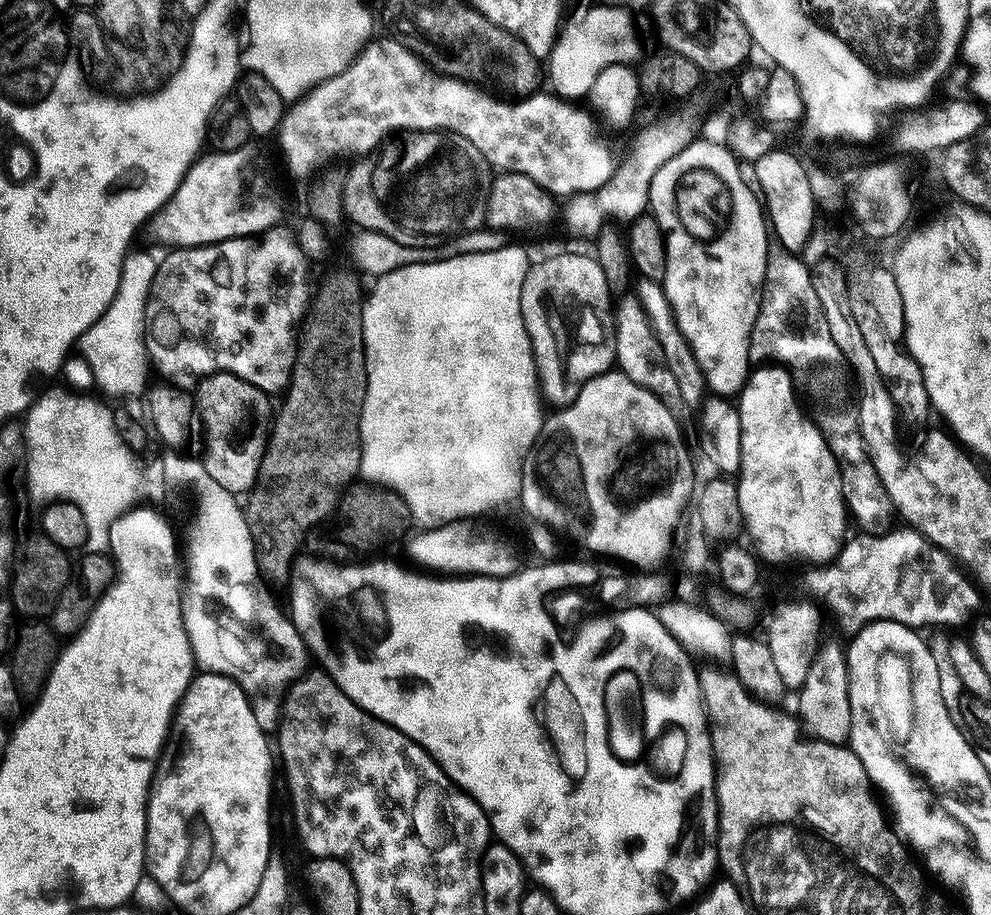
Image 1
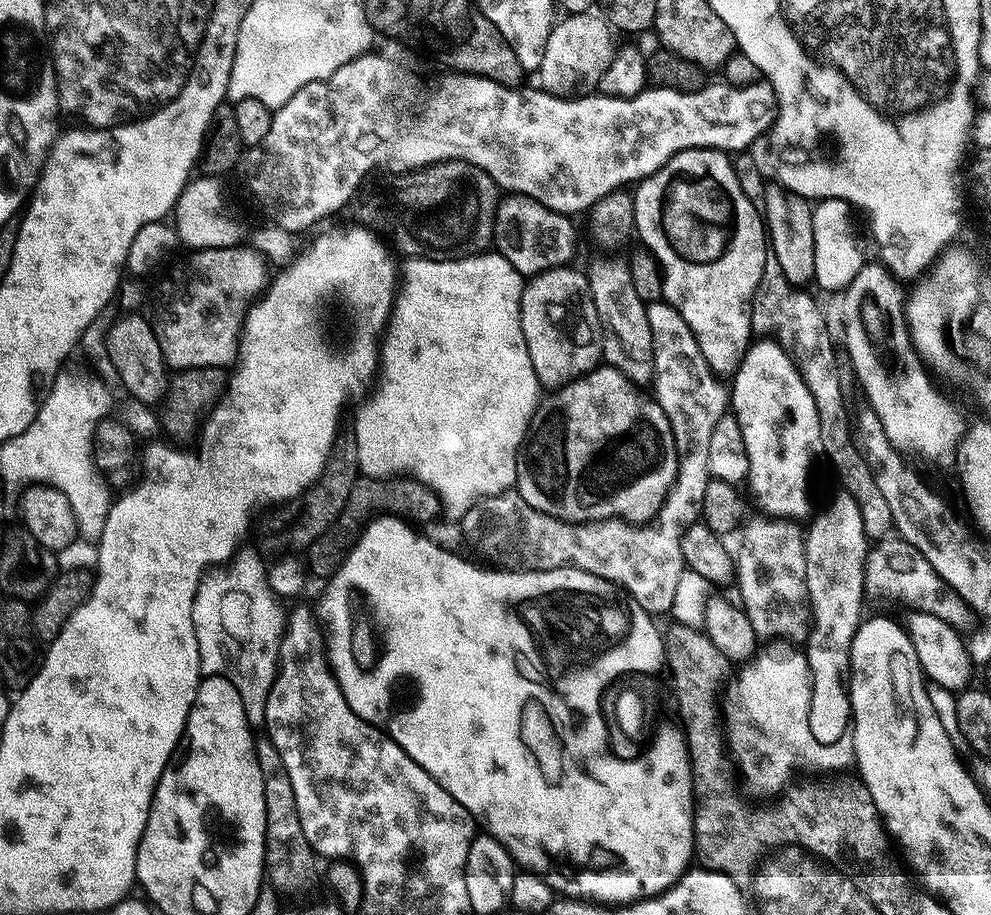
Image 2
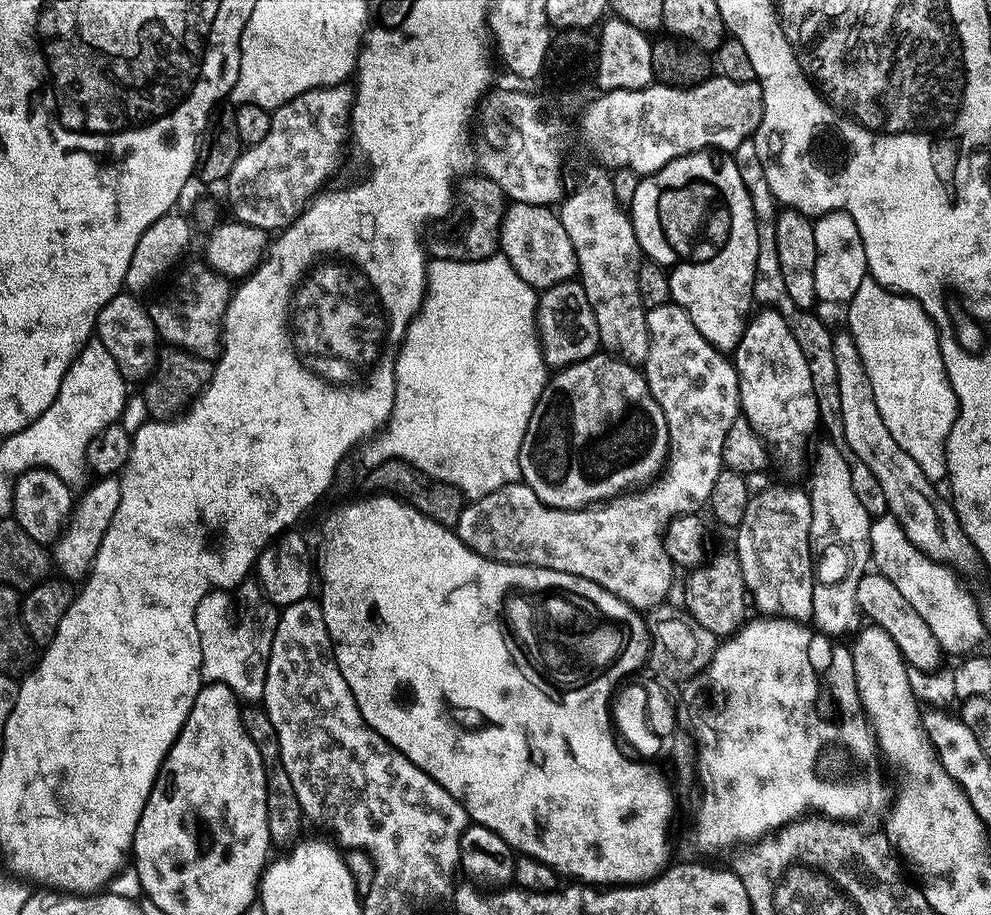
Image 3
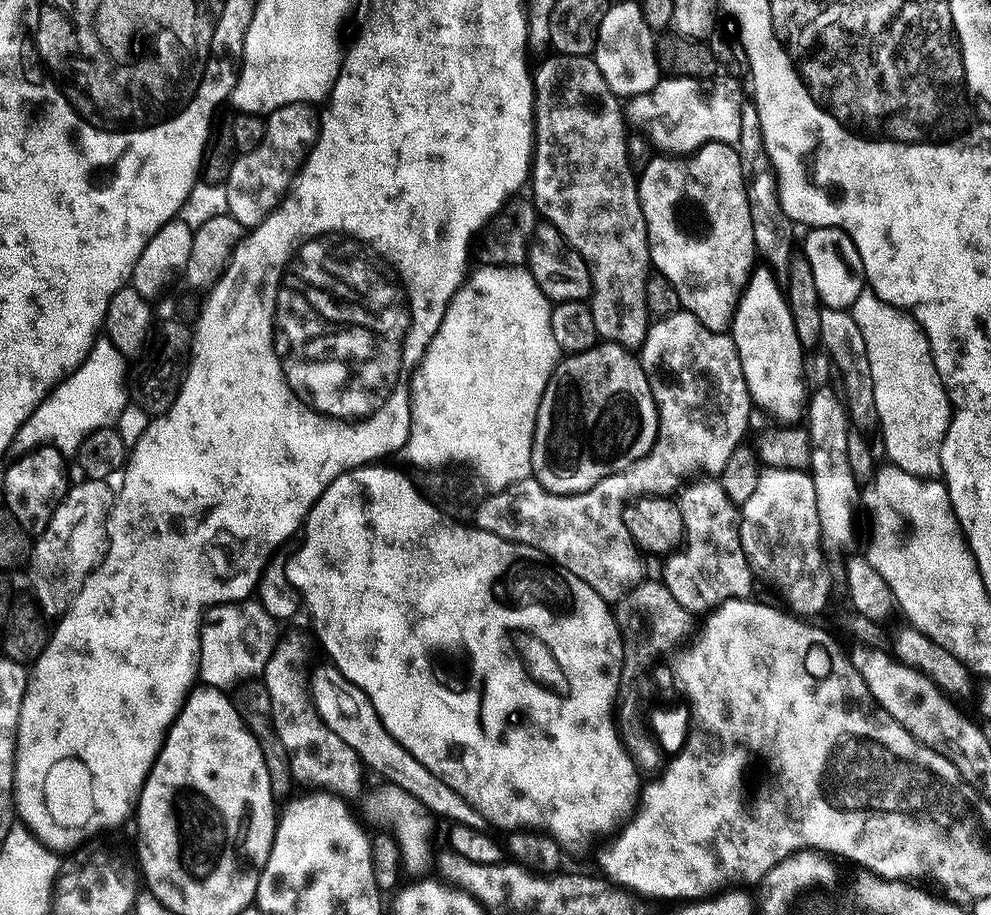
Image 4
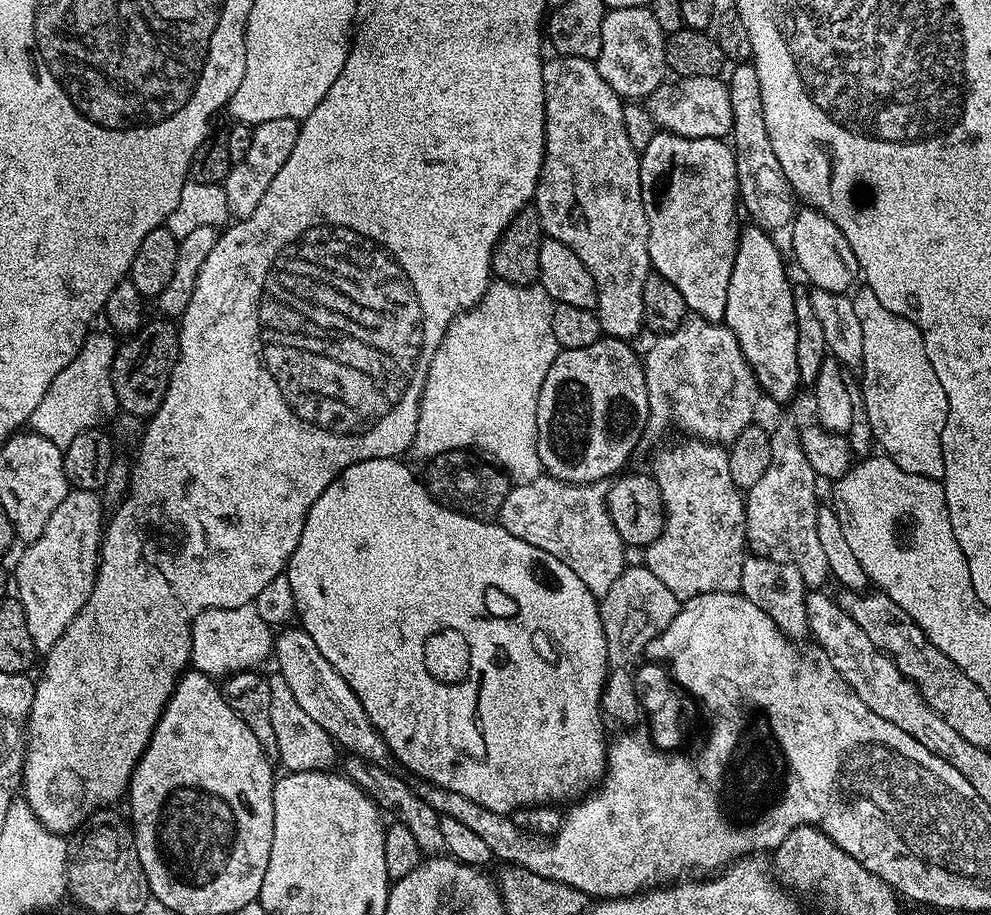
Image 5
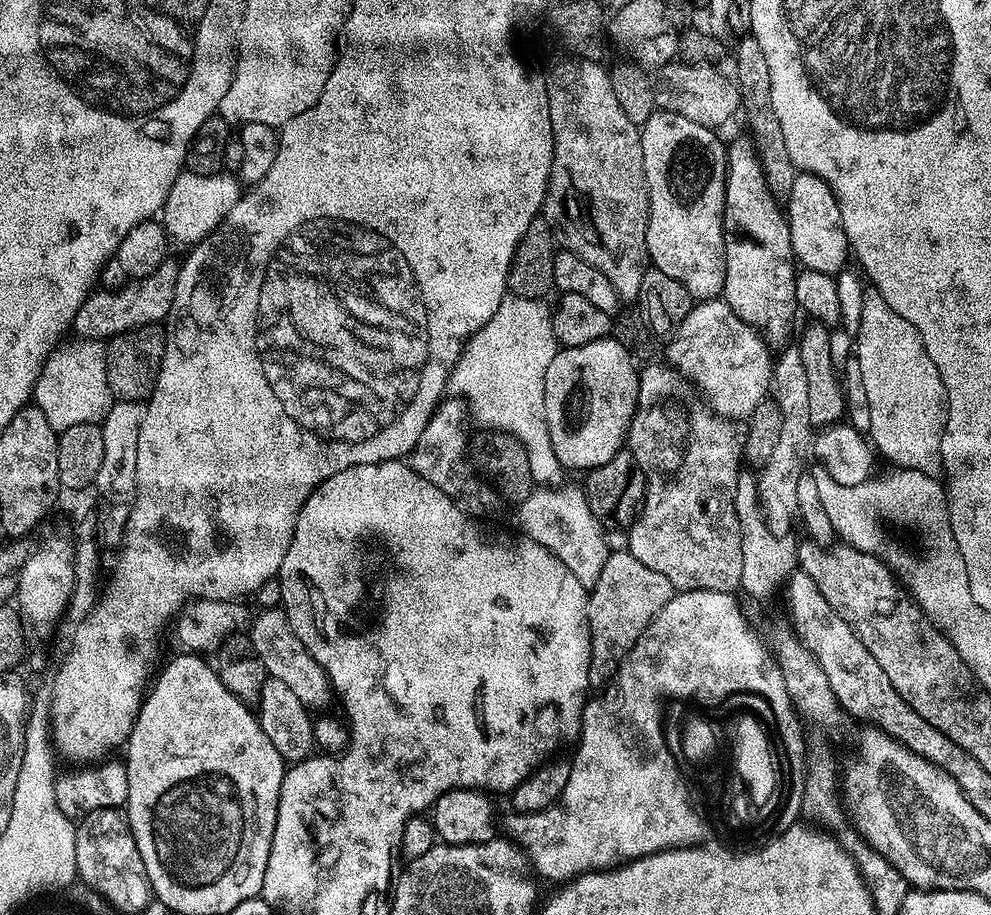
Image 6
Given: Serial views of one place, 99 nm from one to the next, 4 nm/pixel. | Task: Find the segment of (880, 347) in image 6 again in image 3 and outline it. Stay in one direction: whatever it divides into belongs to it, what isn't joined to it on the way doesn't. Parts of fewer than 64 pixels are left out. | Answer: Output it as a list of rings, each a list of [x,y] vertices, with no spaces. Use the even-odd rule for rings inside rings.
[[[865,279],[858,286],[857,293],[846,304],[848,309],[847,331],[852,333],[854,342],[862,354],[866,374],[870,374],[870,386],[874,386],[874,402],[878,402],[878,414],[886,422],[894,442],[922,466],[922,474],[933,482],[940,482],[947,477],[948,463],[944,444],[948,441],[950,426],[954,426],[956,417],[956,395],[948,381],[946,366],[940,353],[940,333],[926,314],[926,310],[914,298],[903,296],[884,288],[874,279]]]

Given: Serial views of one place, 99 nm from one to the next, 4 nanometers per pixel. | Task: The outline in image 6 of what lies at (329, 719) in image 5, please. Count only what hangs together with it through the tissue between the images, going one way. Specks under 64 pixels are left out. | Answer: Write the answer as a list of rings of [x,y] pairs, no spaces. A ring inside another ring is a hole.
[[[283,607],[268,608],[265,612],[256,612],[250,624],[252,630],[252,648],[257,660],[262,662],[262,666],[269,676],[278,678],[278,682],[286,682],[290,690],[294,690],[304,705],[310,710],[324,708],[328,703],[333,703],[334,693],[332,684],[328,681],[328,675],[314,662],[312,655],[298,642],[296,635],[292,633],[292,627],[286,617],[284,617]]]

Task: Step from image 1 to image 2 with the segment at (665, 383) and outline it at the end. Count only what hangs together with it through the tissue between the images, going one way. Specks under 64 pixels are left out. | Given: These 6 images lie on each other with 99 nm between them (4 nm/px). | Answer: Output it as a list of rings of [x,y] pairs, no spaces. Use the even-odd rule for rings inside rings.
[[[616,254],[600,255],[604,256],[598,257],[586,268],[586,275],[600,322],[604,325],[604,360],[632,383],[651,385],[656,371],[646,301],[638,294],[638,290],[634,290],[627,259],[619,260]]]

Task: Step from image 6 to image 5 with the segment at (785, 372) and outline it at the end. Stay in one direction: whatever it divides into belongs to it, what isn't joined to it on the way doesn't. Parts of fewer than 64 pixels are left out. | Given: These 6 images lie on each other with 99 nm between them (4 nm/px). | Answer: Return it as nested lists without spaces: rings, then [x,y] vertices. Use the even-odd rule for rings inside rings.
[[[784,420],[775,429],[771,429],[772,437],[772,461],[770,470],[754,482],[754,486],[747,489],[746,503],[744,505],[744,534],[746,544],[753,553],[761,556],[770,556],[773,558],[787,558],[791,563],[796,564],[802,576],[802,582],[805,589],[820,590],[825,587],[824,583],[829,583],[830,573],[828,563],[826,562],[826,550],[818,539],[818,518],[816,510],[818,501],[816,501],[816,474],[818,478],[818,468],[800,442],[801,429],[792,425],[790,421]]]

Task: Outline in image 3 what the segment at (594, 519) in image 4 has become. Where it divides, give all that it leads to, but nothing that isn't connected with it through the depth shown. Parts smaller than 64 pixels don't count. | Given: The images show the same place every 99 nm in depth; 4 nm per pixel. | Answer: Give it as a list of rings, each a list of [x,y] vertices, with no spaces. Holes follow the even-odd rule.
[[[669,302],[647,309],[646,326],[650,334],[650,350],[642,371],[668,427],[668,458],[659,475],[639,490],[622,492],[611,500],[589,504],[587,508],[546,506],[528,484],[503,484],[498,490],[465,503],[462,518],[458,518],[454,531],[466,546],[487,560],[503,564],[532,564],[535,568],[562,570],[562,574],[586,578],[602,586],[602,590],[610,590],[610,594],[622,598],[622,602],[637,610],[651,610],[669,599],[674,565],[664,549],[664,529],[674,517],[699,513],[699,508],[711,501],[714,478],[718,478],[725,468],[723,448],[728,444],[732,425],[742,416],[740,379],[735,363],[698,334],[682,306]]]

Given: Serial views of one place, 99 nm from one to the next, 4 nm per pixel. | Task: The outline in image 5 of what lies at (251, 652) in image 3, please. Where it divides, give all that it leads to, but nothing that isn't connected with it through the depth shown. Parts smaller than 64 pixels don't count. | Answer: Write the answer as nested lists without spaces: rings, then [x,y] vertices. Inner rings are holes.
[[[254,604],[202,611],[192,623],[191,667],[205,676],[224,678],[235,672],[255,669],[271,657],[274,650],[273,629],[260,617]]]

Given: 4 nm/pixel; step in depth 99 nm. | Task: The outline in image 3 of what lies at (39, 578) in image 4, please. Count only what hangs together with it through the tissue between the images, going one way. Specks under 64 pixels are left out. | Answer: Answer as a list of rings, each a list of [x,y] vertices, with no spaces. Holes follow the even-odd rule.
[[[101,477],[92,485],[73,505],[72,513],[64,531],[52,546],[52,562],[59,570],[57,572],[63,579],[73,582],[83,581],[92,569],[92,563],[96,560],[102,538],[106,530],[112,527],[114,513],[118,510],[121,501],[121,486],[117,477]]]

